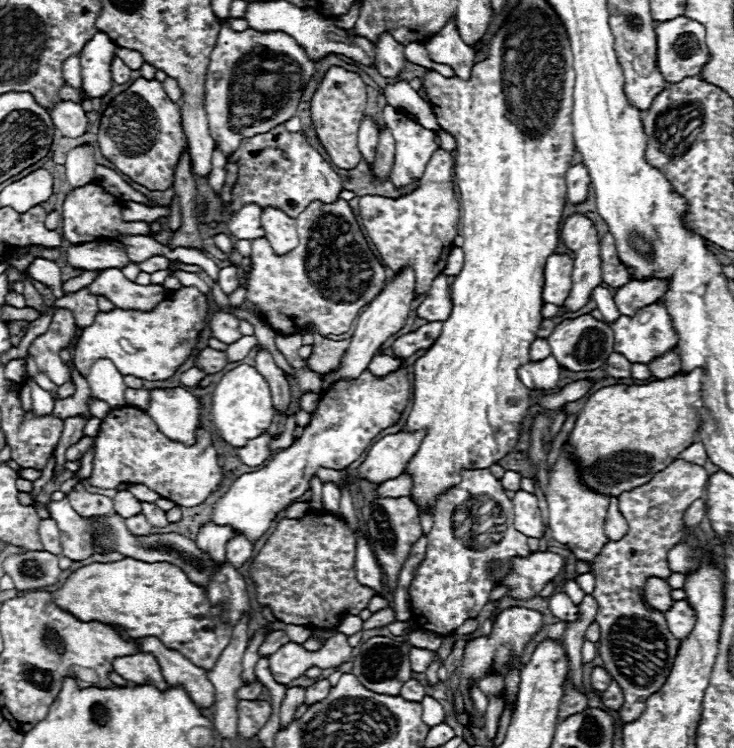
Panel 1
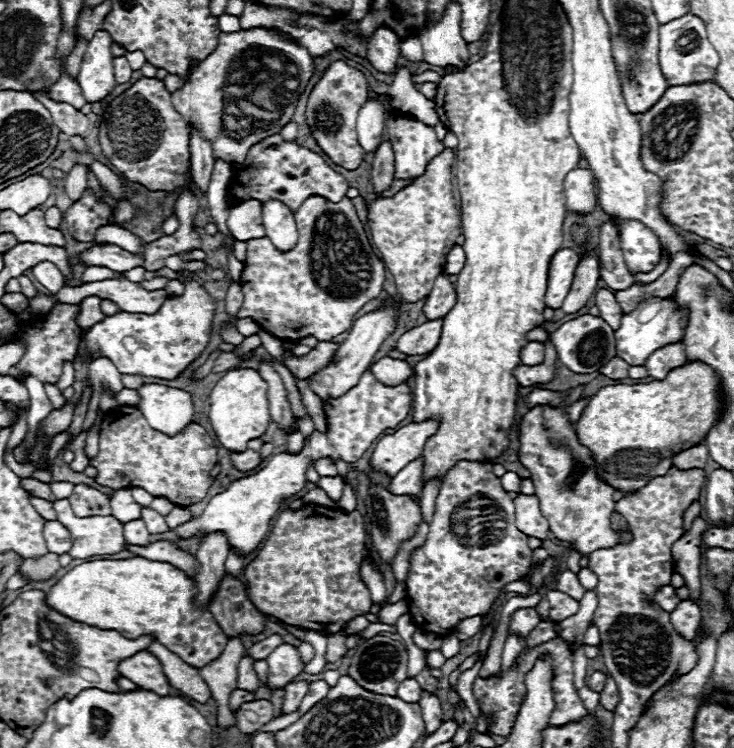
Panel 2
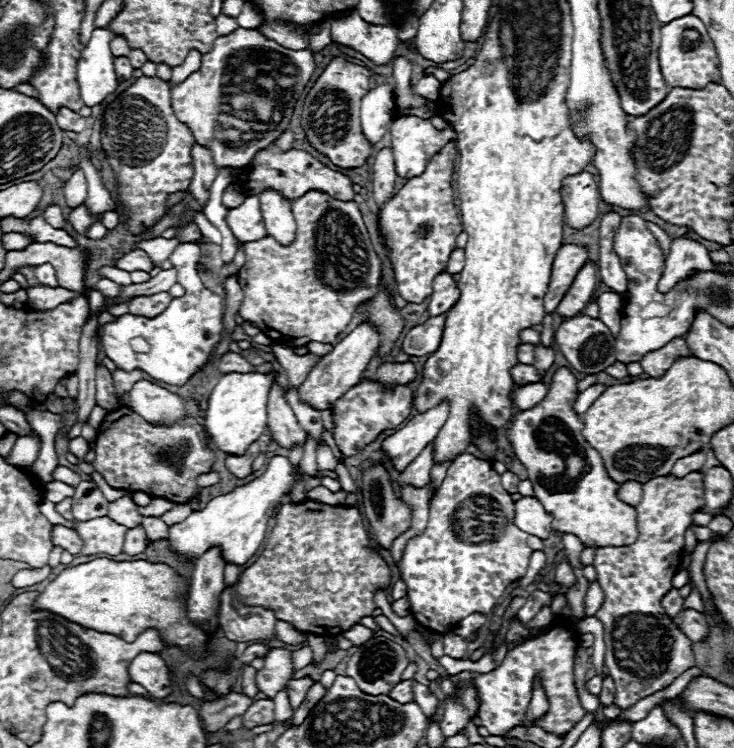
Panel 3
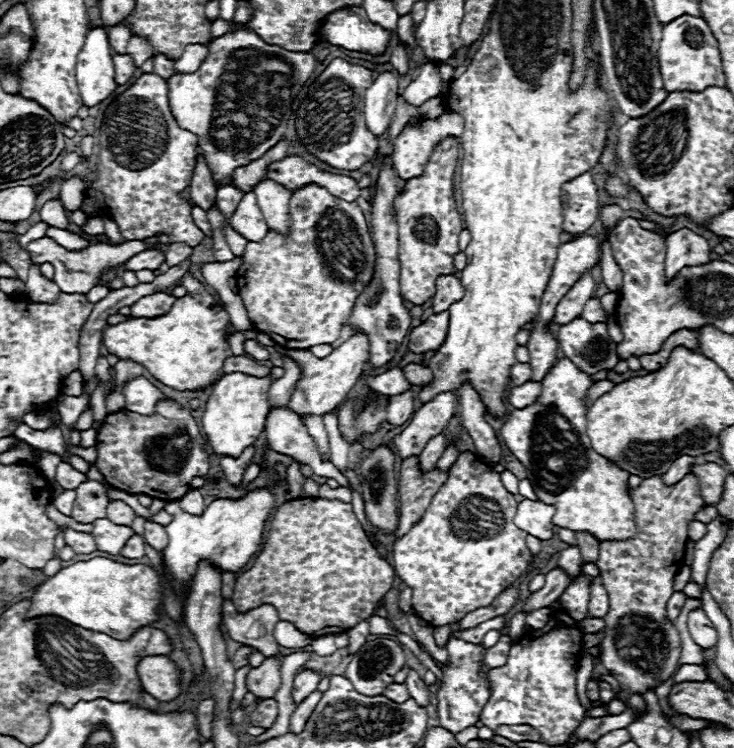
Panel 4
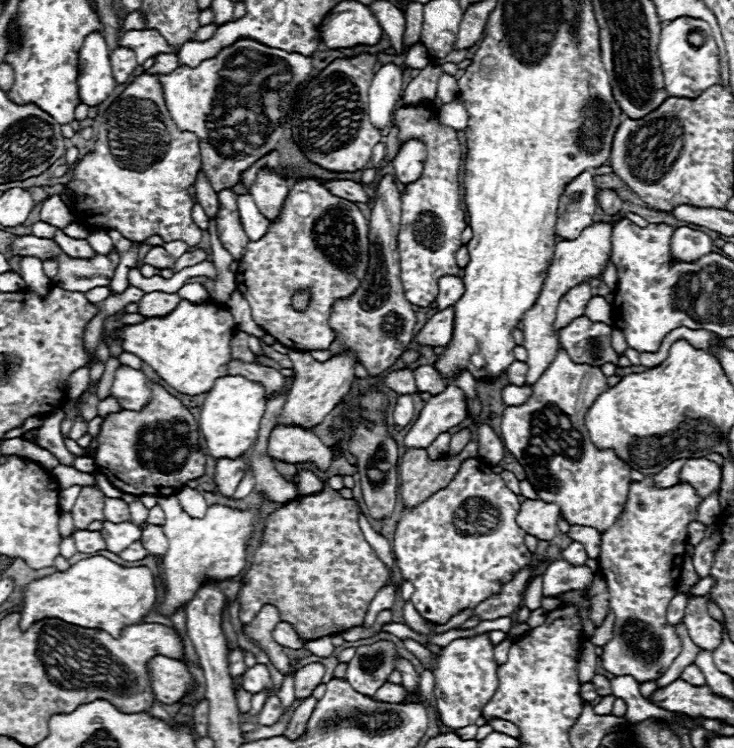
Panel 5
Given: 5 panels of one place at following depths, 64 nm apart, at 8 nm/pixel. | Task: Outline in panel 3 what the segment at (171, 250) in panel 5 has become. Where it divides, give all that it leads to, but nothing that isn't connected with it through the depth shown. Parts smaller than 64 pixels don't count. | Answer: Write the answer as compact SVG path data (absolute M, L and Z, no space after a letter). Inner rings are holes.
M180 244L170 254L170 260L178 270L178 282L186 288L186 294L182 298L174 298L162 314L158 314L154 318L122 314L114 322L102 324L96 330L98 338L102 338L104 354L120 370L132 372L138 368L156 380L180 386L212 358L216 344L220 340L224 298L210 292L208 288L204 288L200 274L194 268L194 264L200 260L200 256L202 256L202 252L200 252L198 244ZM134 338L142 338L148 346L132 348L130 342Z

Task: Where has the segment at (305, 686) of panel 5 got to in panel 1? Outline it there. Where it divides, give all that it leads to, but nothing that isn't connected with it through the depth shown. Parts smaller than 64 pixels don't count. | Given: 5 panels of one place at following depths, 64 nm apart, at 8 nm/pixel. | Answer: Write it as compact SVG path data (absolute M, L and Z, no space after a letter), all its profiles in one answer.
M288 688L286 690L286 696L280 704L280 730L288 728L294 720L294 712L296 708L304 702L304 688Z

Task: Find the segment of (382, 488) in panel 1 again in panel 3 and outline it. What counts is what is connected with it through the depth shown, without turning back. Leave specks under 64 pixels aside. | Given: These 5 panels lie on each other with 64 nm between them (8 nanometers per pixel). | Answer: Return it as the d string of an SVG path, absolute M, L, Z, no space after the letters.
M428 444L420 452L420 456L416 460L412 460L404 472L398 474L396 484L400 488L404 484L412 484L414 488L424 488L424 484L428 484L428 478L430 478L430 468L432 468L432 446Z

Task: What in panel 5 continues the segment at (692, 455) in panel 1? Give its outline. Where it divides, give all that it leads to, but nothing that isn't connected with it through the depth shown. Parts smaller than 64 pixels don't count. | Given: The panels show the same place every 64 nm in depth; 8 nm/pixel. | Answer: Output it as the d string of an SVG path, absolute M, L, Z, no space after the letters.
M674 460L674 462L668 464L660 474L656 474L656 476L654 476L656 486L660 486L660 488L670 488L670 486L674 486L674 484L680 480L680 470L682 470L684 462L686 462L686 460Z

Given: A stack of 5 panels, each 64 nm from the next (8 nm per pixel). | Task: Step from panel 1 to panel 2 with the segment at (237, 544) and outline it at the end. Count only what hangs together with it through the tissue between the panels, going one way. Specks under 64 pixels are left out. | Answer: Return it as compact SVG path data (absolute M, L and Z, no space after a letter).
M230 550L230 552L228 552L228 558L226 558L226 572L238 576L242 568L244 568L244 556L240 556L238 552Z

